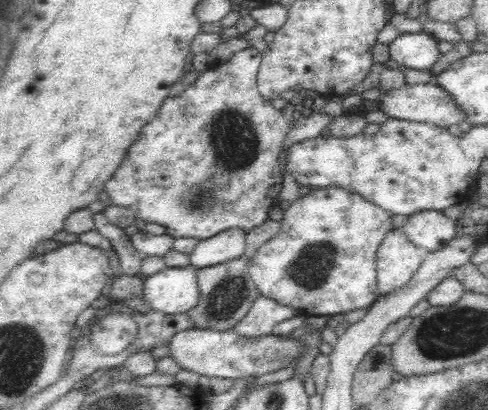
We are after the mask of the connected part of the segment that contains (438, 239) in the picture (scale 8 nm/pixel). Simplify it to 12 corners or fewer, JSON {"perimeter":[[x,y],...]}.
{"perimeter":[[436,210],[407,216],[401,230],[433,252],[455,238],[455,221]]}

